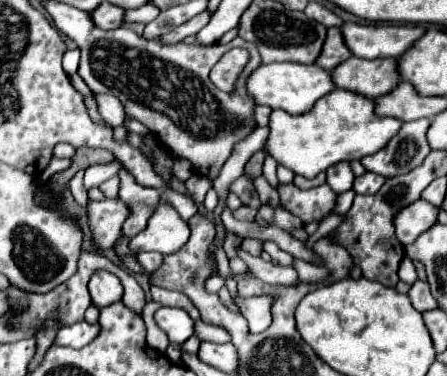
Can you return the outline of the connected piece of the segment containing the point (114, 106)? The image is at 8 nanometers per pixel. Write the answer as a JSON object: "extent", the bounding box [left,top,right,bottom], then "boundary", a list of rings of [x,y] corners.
{"extent":[94,93,124,123],"boundary":[[[94,93],[96,105],[98,105],[98,113],[102,115],[102,119],[106,123],[122,123],[124,121],[124,107],[122,103],[108,93]]]}

